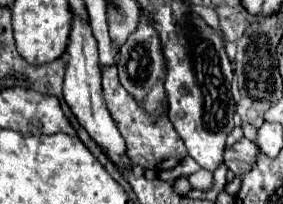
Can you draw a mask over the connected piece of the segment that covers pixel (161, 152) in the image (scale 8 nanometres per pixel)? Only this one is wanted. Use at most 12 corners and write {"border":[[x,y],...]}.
{"border":[[100,66],[106,107],[130,163],[174,169],[188,155],[166,109],[144,111]]}

